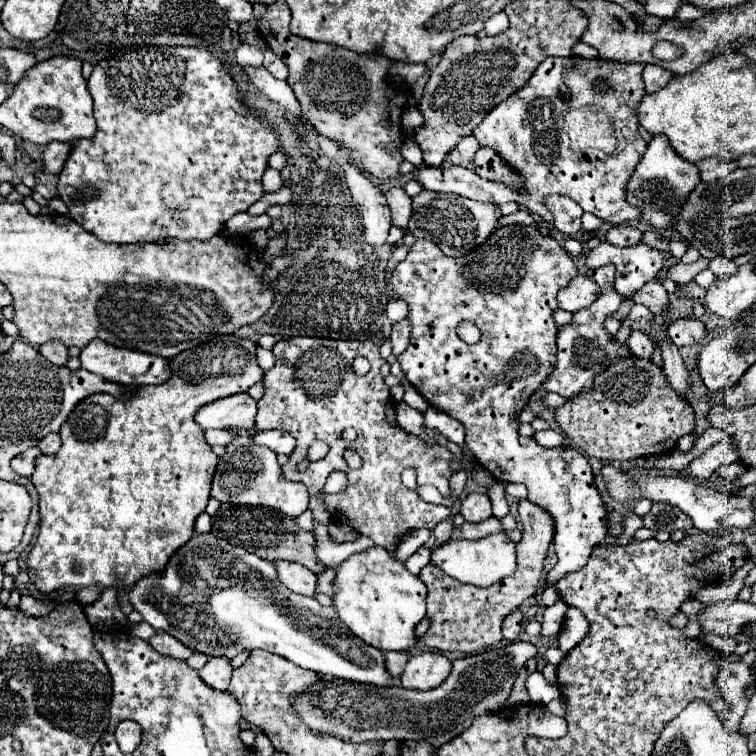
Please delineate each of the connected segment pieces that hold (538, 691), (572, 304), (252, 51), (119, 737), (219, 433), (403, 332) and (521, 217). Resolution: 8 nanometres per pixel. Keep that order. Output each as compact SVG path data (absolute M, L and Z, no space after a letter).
M534 670L534 672L528 676L528 680L526 680L526 690L528 690L530 700L532 700L534 704L546 706L546 704L552 702L554 698L558 698L558 686L554 686L552 682L548 682L540 670Z
M578 274L566 288L558 292L558 306L568 312L590 306L600 294L600 286L584 274Z
M240 44L236 48L236 62L242 68L260 68L262 66L262 54L258 52L258 48L248 46L248 44Z
M122 720L114 732L116 742L122 750L122 754L132 754L136 750L136 746L140 744L140 724L136 724L134 720Z
M206 430L206 440L208 440L208 444L222 444L222 446L226 446L226 444L230 444L236 436L240 436L236 430Z
M402 320L402 322L392 326L390 342L392 342L392 354L396 354L396 356L400 356L410 346L410 324L408 324L408 320Z
M518 210L508 216L500 216L500 224L534 224L534 218L526 210Z

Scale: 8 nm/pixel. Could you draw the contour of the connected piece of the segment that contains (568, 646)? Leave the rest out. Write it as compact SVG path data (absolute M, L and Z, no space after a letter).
M570 606L566 612L566 622L558 634L558 648L562 652L570 652L586 634L588 634L590 622L582 614L582 610Z

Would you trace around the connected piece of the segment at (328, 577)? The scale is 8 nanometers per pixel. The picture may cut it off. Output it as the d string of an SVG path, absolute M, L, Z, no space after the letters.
M324 568L318 574L318 584L316 584L316 594L320 594L320 590L328 596L332 596L332 580L334 580L334 568Z

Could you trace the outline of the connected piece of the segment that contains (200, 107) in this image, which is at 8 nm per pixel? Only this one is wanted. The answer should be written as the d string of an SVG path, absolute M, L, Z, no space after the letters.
M124 48L94 66L88 92L94 98L98 130L92 138L74 144L58 180L68 216L86 232L114 244L162 238L208 240L230 216L262 198L260 178L268 168L268 156L278 150L278 136L256 118L256 112L240 104L234 80L204 48Z

